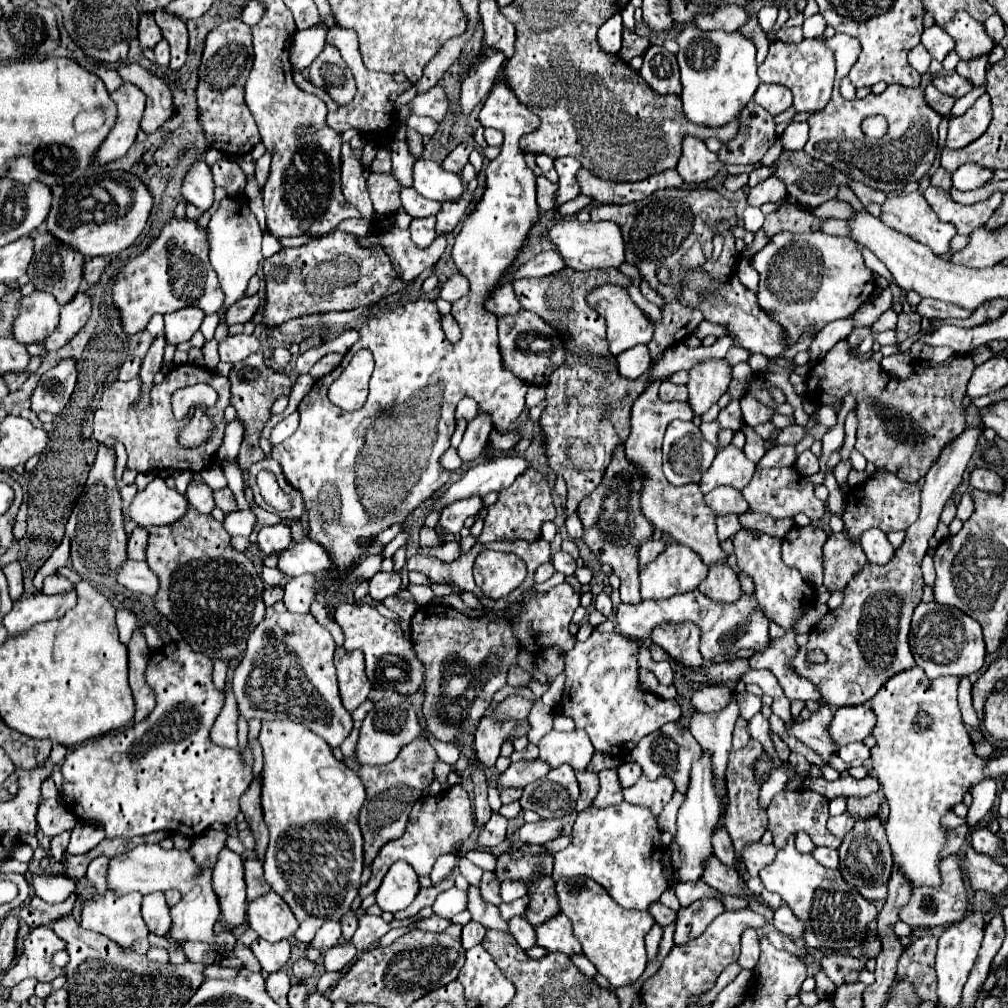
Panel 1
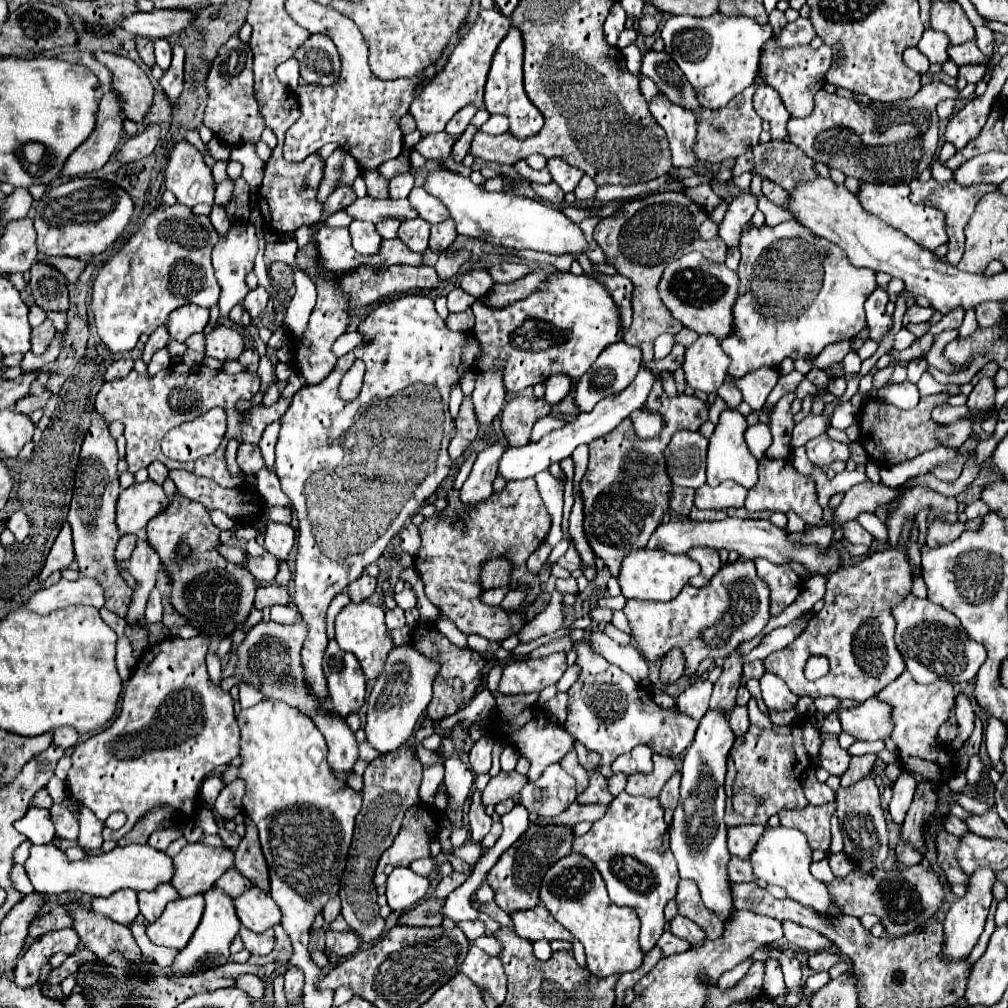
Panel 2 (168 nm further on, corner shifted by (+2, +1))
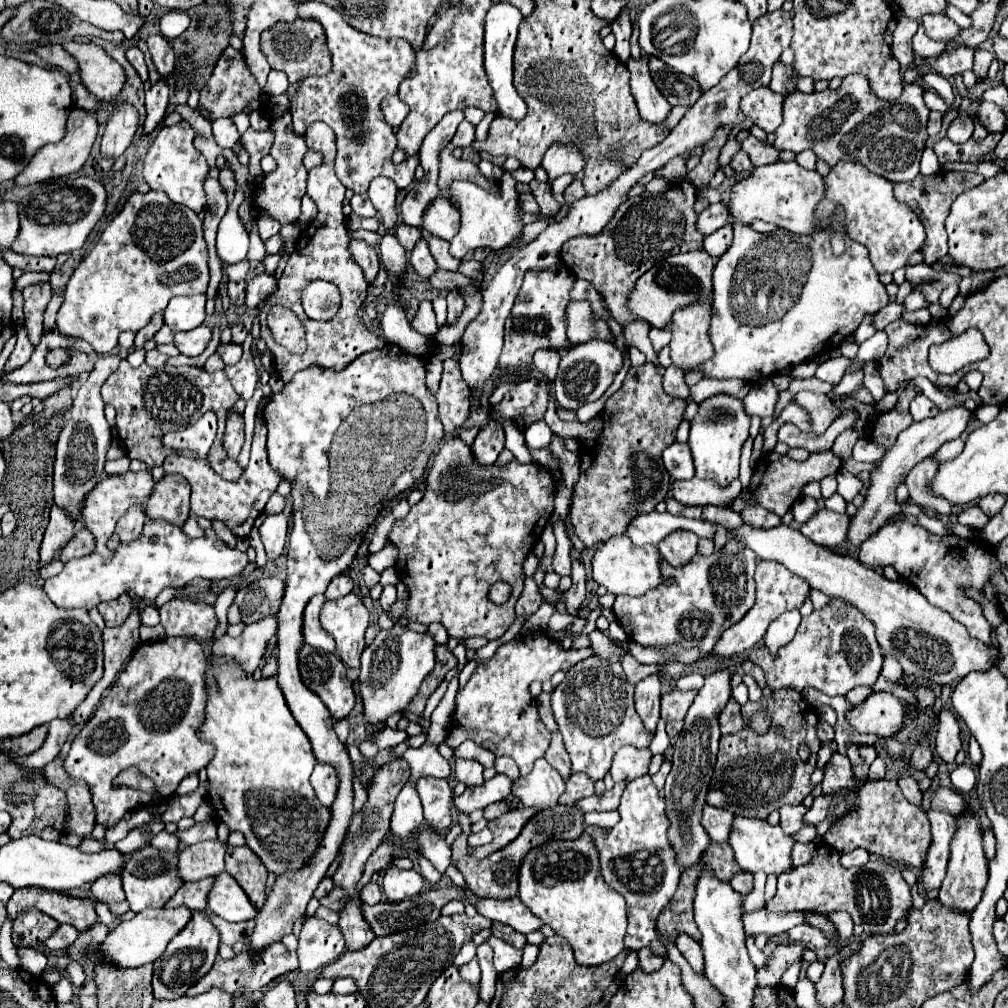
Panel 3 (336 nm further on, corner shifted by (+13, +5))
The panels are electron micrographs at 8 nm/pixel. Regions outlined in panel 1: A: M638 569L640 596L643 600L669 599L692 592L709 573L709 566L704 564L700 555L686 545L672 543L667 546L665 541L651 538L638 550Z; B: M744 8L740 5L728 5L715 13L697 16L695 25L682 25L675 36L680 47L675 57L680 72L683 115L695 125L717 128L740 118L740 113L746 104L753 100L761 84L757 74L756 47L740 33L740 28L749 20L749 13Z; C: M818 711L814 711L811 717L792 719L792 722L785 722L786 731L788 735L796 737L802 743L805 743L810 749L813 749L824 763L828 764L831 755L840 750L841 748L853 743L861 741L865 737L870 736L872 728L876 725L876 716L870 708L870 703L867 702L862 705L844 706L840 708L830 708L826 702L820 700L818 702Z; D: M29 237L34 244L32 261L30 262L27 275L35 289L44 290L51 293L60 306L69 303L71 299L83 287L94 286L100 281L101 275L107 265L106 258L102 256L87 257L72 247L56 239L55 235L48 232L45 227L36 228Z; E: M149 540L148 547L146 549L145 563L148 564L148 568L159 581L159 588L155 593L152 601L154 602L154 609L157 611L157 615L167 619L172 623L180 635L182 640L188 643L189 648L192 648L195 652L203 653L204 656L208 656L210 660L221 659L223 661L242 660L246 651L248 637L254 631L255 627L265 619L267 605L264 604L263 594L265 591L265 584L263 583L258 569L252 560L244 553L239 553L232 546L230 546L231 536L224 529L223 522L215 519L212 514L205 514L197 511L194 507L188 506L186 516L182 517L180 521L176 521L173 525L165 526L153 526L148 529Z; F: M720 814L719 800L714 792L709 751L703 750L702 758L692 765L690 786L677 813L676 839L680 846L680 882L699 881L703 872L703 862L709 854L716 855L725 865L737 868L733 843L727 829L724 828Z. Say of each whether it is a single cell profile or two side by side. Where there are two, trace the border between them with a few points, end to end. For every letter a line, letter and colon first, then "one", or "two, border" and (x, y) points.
A: two, border (666, 545), (653, 559), (639, 572)
B: two, border (694, 25), (703, 30), (720, 29), (726, 32), (733, 32), (735, 30), (739, 32)
C: two, border (833, 710), (825, 730), (828, 739), (836, 750)
D: two, border (88, 257), (83, 262), (84, 286)
E: one
F: two, border (721, 821), (712, 828), (710, 843), (713, 853)

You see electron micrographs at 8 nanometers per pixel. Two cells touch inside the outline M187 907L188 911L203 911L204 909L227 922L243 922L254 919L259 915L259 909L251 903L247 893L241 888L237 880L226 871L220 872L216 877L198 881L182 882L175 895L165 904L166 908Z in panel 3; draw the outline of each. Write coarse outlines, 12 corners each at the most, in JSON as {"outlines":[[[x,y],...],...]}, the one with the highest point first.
{"outlines":[[[226,871],[208,892],[207,910],[227,922],[259,915]],[[216,877],[182,882],[166,908],[203,911]]]}

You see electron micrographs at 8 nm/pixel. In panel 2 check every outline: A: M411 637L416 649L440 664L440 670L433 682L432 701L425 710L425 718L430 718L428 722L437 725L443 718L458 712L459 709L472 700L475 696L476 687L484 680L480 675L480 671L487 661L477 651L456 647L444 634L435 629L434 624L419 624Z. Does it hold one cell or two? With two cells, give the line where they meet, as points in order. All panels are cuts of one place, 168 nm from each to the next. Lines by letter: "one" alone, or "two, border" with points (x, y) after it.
A: one

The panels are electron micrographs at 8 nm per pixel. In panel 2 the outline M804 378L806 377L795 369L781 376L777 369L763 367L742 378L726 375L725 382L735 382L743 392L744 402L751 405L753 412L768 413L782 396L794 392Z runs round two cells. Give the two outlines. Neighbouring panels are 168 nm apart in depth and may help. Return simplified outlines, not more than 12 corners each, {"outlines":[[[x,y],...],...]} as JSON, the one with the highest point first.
{"outlines":[[[767,367],[742,378],[725,377],[742,390],[753,412],[762,410],[779,371]],[[795,369],[779,375],[759,412],[768,413],[782,396],[794,392],[806,377]]]}

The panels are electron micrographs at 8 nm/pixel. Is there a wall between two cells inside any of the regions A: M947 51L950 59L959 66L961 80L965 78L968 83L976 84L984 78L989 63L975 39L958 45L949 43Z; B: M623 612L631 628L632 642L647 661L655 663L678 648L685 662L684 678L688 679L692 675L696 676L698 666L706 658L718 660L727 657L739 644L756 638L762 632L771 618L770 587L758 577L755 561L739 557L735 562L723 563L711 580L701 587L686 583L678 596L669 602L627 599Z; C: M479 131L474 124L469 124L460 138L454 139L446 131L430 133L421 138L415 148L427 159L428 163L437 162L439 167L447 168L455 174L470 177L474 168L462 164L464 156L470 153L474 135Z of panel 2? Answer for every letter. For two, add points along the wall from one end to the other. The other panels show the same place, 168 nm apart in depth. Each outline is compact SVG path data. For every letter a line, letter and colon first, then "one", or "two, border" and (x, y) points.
A: two, border (987, 65), (984, 63), (965, 63), (959, 67)
B: one
C: two, border (455, 139), (452, 142), (450, 154), (454, 160), (461, 163)

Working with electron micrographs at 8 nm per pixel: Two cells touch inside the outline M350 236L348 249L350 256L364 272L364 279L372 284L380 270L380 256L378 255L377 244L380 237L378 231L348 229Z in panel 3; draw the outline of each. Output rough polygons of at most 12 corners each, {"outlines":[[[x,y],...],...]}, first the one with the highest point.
{"outlines":[[[348,229],[348,249],[372,284],[381,265],[378,249]],[[354,230],[352,236],[377,248],[378,231]]]}

